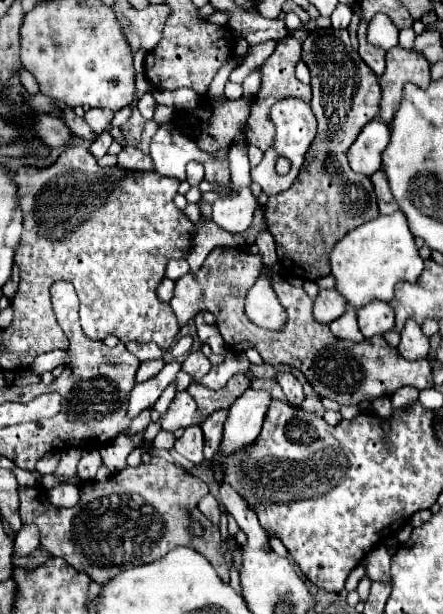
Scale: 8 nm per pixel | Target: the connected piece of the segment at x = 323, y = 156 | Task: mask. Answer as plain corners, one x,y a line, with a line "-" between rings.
329,29
329,31
313,31
303,43
303,55
301,59
307,63
311,71
311,109
317,117
317,135
313,143
309,145
309,151
305,153
305,163
301,165
301,171
293,185
283,191
281,195
269,197
263,217
267,231
277,241
277,255
281,265
289,275
315,281
319,277
329,275
329,251
341,239
341,235
353,231
361,223
367,223
369,219
379,217
375,191
369,181
369,177
355,173
347,163
347,149
357,139
365,123
377,117
379,113
379,99
381,99
381,87
377,81
377,75
369,69
369,65
359,57
357,51
353,51
347,29

